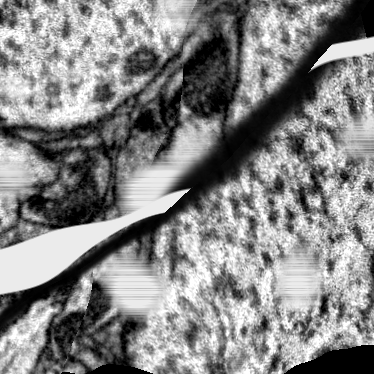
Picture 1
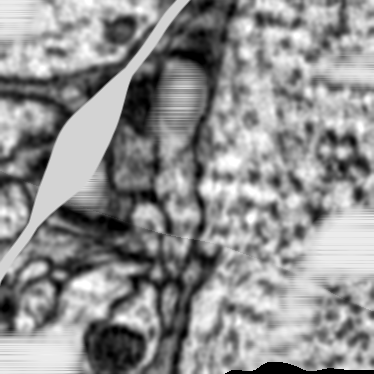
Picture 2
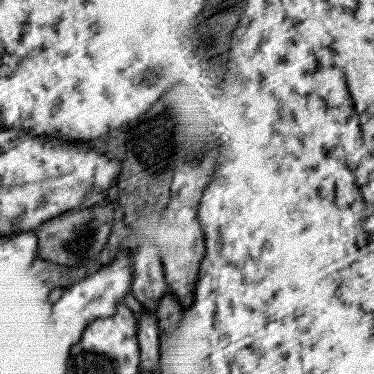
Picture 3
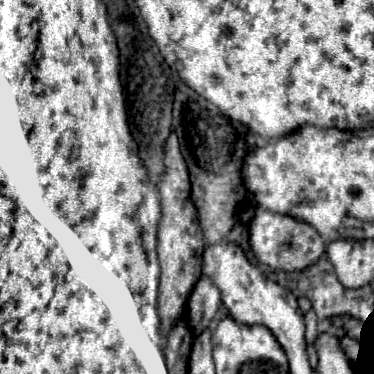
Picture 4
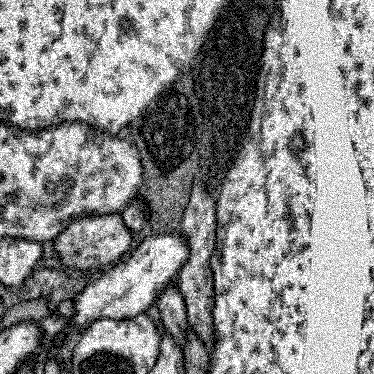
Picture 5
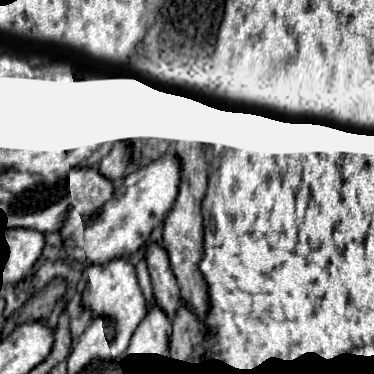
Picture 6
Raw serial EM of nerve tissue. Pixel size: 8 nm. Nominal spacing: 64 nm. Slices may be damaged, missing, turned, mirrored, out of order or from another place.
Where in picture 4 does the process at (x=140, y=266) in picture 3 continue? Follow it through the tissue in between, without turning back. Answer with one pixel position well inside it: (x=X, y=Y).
(x=203, y=302)

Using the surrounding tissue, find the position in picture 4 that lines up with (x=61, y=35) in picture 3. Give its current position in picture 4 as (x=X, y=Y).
(x=303, y=41)

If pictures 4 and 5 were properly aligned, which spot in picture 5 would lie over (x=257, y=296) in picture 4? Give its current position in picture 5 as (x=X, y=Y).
(x=115, y=290)

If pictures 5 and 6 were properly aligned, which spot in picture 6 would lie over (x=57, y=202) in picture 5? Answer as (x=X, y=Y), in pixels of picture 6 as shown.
(x=53, y=195)

